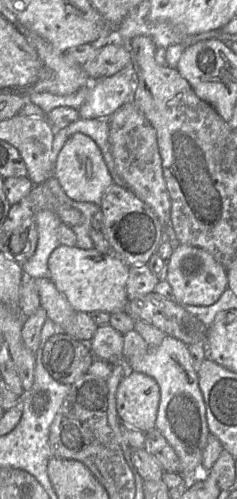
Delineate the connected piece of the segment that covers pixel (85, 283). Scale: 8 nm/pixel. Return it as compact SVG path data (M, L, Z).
M60 245L48 259L48 278L62 293L76 312L126 311L128 298L126 284L129 266L114 254L103 254L97 249L80 249Z

